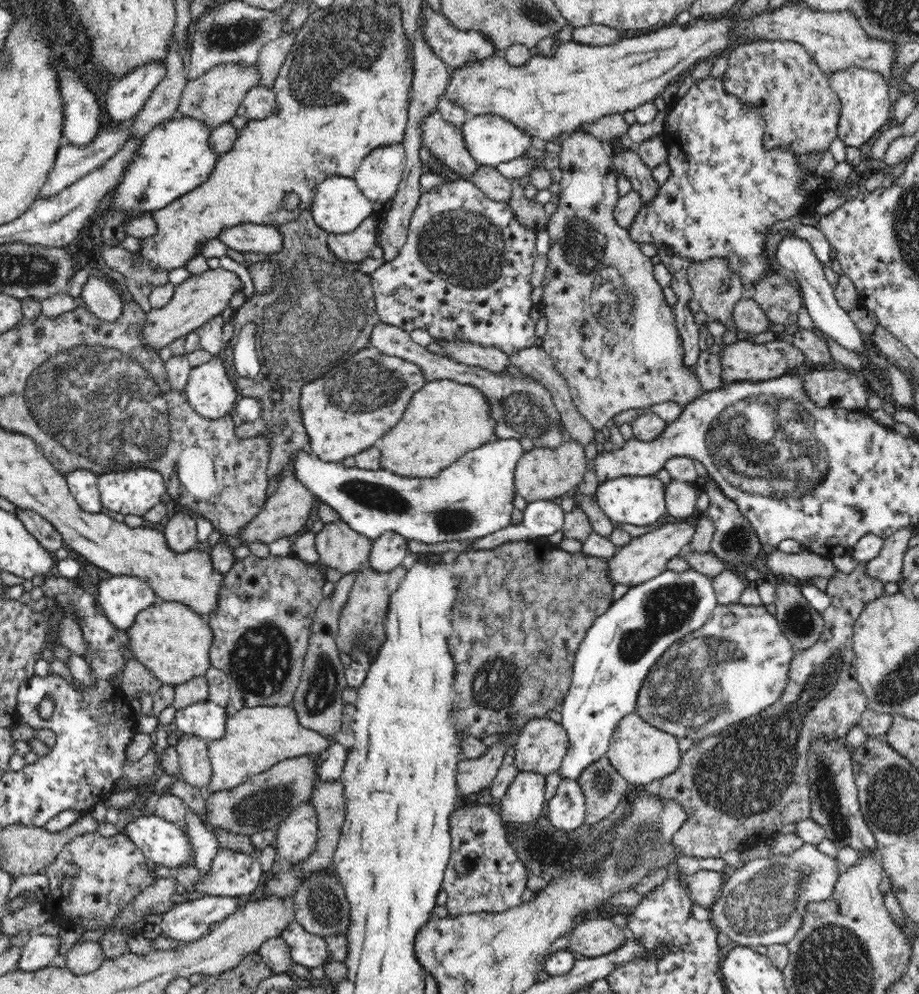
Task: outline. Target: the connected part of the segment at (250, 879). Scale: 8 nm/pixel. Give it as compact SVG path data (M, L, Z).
M219 848L209 875L198 880L195 890L212 896L252 895L262 875L258 858Z

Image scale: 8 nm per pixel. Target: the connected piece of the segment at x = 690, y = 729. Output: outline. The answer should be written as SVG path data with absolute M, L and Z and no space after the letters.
M719 605L702 628L661 655L640 687L635 713L661 732L698 742L775 703L786 688L792 643L766 606Z

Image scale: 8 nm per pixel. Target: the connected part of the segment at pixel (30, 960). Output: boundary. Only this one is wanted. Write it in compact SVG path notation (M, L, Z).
M37 933L25 940L25 946L21 948L21 955L14 972L38 972L51 967L53 960L58 955L60 938L42 936Z

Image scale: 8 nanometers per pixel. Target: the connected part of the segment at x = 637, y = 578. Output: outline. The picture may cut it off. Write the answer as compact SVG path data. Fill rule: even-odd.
M681 521L679 524L664 524L648 534L632 538L628 544L618 547L612 558L605 559L608 563L608 568L606 568L608 569L606 572L608 581L613 586L621 584L630 588L658 576L660 572L667 570L666 562L684 550L693 538L694 532L695 526Z

